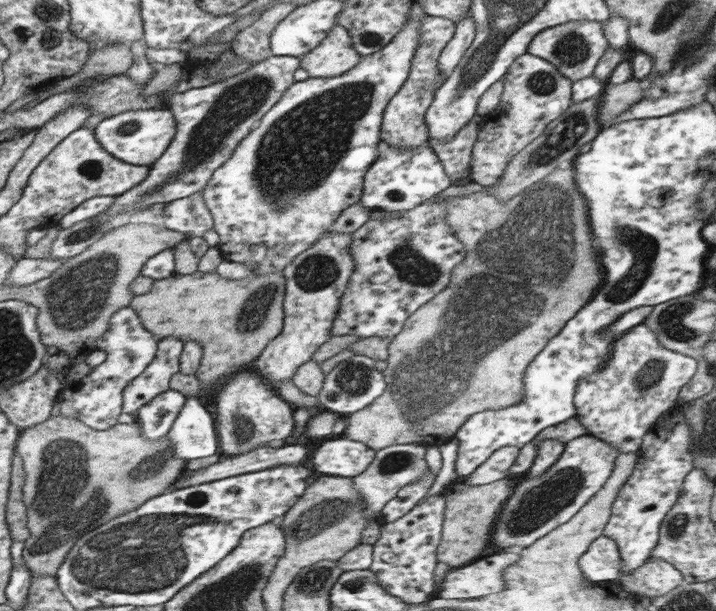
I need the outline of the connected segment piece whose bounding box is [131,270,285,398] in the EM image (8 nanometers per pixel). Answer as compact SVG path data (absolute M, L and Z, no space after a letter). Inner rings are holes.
M199 270L187 276L171 274L167 278L155 280L147 294L135 296L131 310L137 312L137 316L143 320L143 326L155 334L157 340L175 336L181 342L193 340L199 342L203 348L203 358L195 374L173 374L169 382L169 390L175 390L179 394L187 396L207 396L211 390L215 392L223 380L225 374L231 374L239 370L241 366L249 364L253 358L259 358L261 352L267 348L267 344L277 338L285 326L285 276L283 272L273 272L265 276L253 276L247 280L223 280L217 274L201 274Z

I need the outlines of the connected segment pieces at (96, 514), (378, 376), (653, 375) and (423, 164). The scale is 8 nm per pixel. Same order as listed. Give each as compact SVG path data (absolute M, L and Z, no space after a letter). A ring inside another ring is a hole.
M61 414L43 426L21 432L17 456L21 456L27 474L21 500L27 508L27 526L31 532L23 542L21 554L33 578L55 578L93 522L109 522L113 516L137 508L137 504L159 496L163 488L171 486L181 470L185 472L185 458L159 456L167 448L167 436L147 442L151 446L147 450L127 448L127 454L141 454L147 462L141 462L137 468L125 462L125 440L133 436L141 438L141 426L137 422L99 432L79 418L65 418ZM145 470L147 474L143 474Z
M353 356L349 362L339 362L335 364L335 368L323 378L323 386L319 390L319 404L321 408L329 410L329 412L337 412L341 416L349 416L355 414L357 410L363 410L365 406L371 406L373 402L377 402L377 398L381 398L381 394L385 394L385 376L383 372L377 372L373 368L375 360L367 358L367 356Z
M633 326L615 340L611 360L579 386L575 398L577 416L581 416L581 422L595 438L617 446L619 454L639 452L647 428L657 416L671 408L681 386L693 376L695 368L697 362L693 356L663 348L647 326Z
M381 142L379 158L365 174L365 188L363 188L361 204L371 210L381 210L381 212L411 210L415 206L421 206L421 202L435 198L447 186L451 186L451 180L445 174L445 166L441 166L441 160L435 156L429 144L423 144L415 150L397 150Z

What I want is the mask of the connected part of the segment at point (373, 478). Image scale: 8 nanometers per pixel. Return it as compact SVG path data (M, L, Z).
M397 444L397 446L387 446L385 450L379 450L373 464L357 478L353 478L355 488L361 492L367 512L369 514L381 514L385 504L397 496L397 492L413 482L419 482L427 474L427 464L425 464L425 452L429 444Z

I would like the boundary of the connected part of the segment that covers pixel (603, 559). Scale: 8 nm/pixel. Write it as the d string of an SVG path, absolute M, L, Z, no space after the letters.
M599 536L579 558L581 574L591 582L617 582L623 572L623 558L615 540Z

